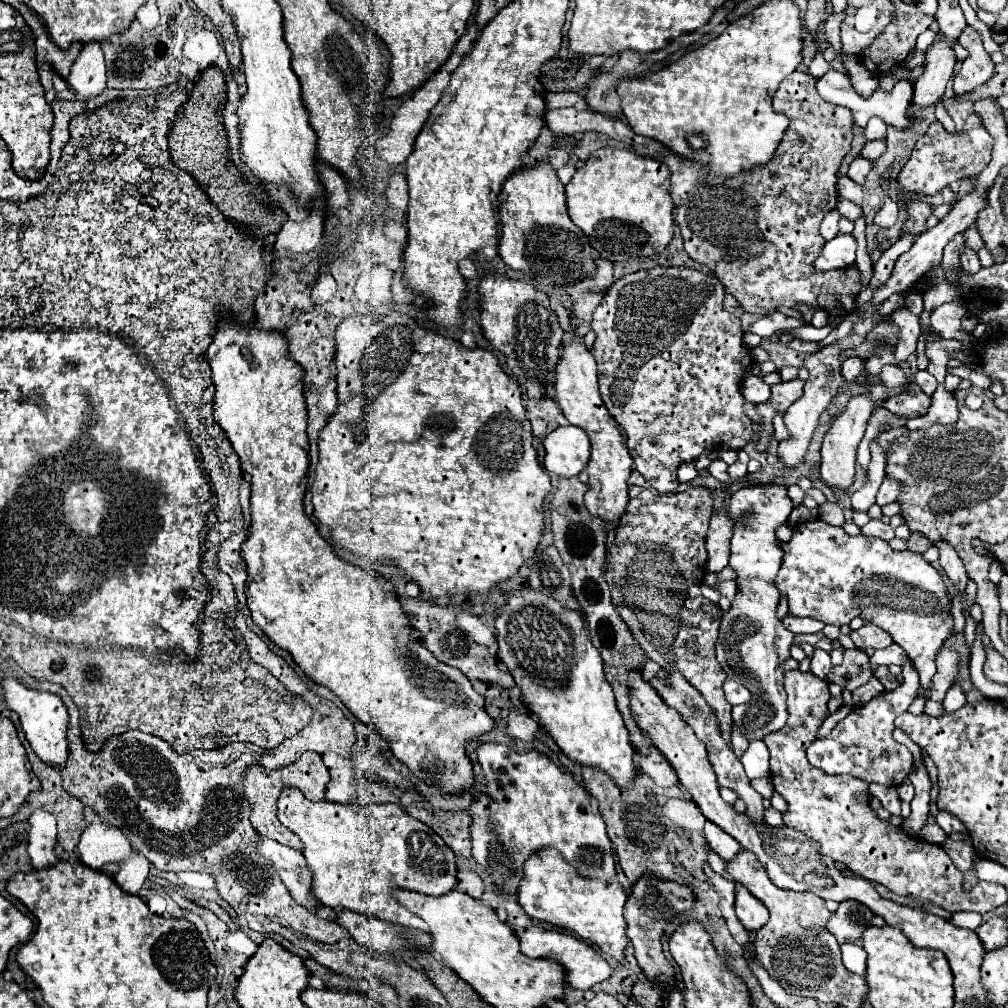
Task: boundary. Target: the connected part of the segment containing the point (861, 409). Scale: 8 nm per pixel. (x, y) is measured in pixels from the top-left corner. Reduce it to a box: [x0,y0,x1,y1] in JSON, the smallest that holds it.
[821,346,895,490]

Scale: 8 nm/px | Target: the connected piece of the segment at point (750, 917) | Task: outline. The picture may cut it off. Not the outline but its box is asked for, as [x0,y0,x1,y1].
[735,884,769,932]

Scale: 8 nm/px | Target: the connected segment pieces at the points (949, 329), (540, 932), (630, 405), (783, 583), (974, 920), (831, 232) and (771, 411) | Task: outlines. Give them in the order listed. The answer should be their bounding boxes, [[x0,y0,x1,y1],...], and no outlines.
[[931,300,975,348],[521,926,611,990],[591,266,753,494],[775,518,953,716],[951,912,983,930],[821,210,841,242],[755,378,803,452]]

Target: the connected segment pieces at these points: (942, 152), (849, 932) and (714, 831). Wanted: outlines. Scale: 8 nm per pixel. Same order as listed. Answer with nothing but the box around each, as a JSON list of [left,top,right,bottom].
[[899,122,991,194],[827,902,873,944],[705,822,741,862]]

